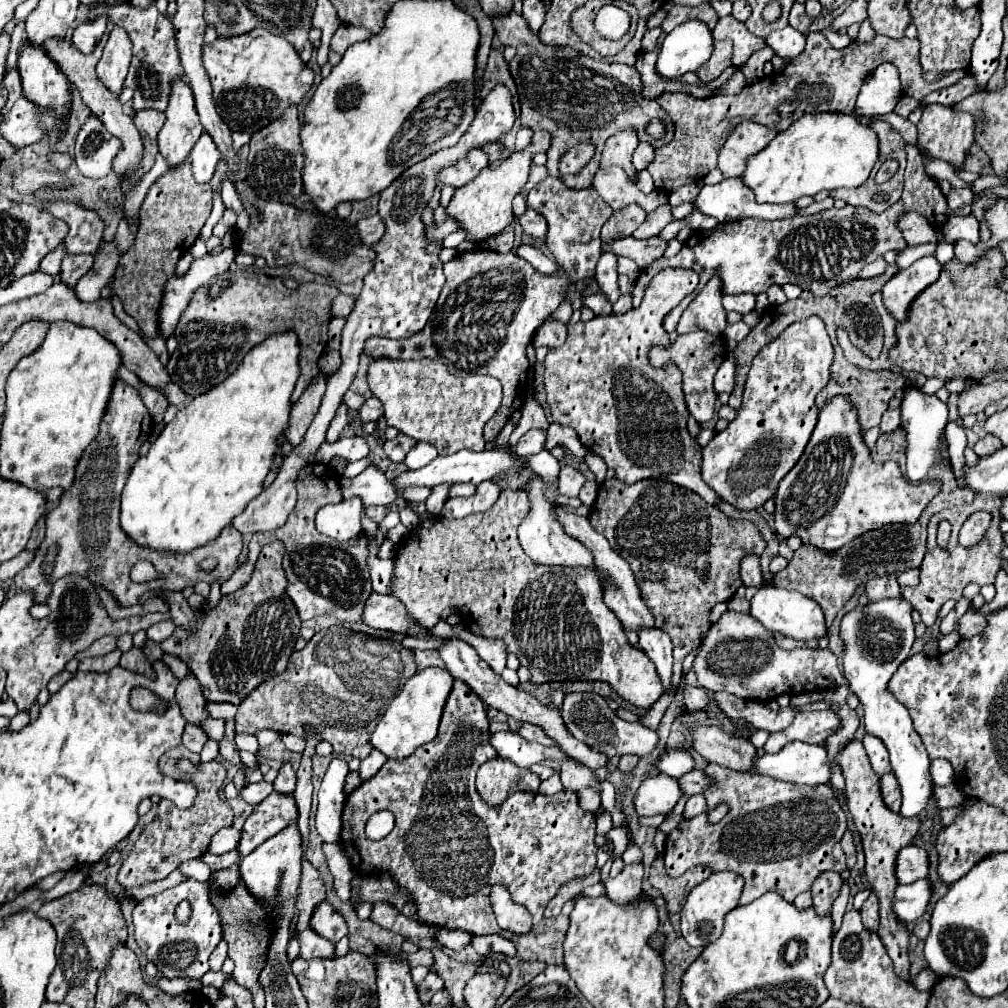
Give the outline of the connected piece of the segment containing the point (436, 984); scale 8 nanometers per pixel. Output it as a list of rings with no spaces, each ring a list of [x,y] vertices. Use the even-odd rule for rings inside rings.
[[[430,971],[428,977],[424,979],[424,983],[418,987],[418,993],[420,993],[420,1001],[422,1003],[428,1003],[432,999],[432,995],[444,987],[444,981],[442,977],[436,973],[436,971]]]

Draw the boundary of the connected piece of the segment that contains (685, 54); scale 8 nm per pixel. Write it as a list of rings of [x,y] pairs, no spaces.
[[[690,19],[666,35],[656,69],[664,77],[680,77],[696,71],[712,55],[712,45],[712,29],[700,19]]]

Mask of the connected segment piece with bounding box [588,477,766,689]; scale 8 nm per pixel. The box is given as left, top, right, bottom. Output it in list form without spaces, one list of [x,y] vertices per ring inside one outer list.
[[[608,479],[600,485],[598,499],[588,515],[588,521],[596,531],[600,531],[612,549],[622,555],[636,577],[636,583],[640,587],[642,599],[648,605],[648,609],[654,615],[656,627],[664,629],[674,643],[674,667],[672,667],[672,689],[678,689],[682,679],[682,661],[684,657],[700,645],[700,637],[706,629],[710,629],[708,623],[708,611],[720,603],[734,597],[738,587],[742,585],[738,567],[740,559],[748,553],[762,555],[766,543],[756,529],[754,523],[744,519],[730,519],[720,509],[708,505],[704,499],[700,499],[696,493],[678,487],[674,483],[662,481],[662,479],[644,479],[634,485],[626,485],[620,479]]]

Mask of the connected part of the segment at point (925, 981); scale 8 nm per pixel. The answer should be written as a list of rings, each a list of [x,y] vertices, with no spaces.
[[[922,969],[914,979],[912,979],[912,985],[918,989],[918,991],[934,991],[934,987],[936,987],[936,983],[938,983],[938,975],[932,971],[932,969]]]

